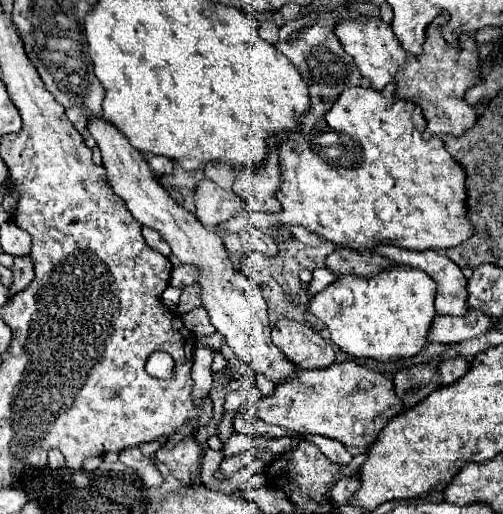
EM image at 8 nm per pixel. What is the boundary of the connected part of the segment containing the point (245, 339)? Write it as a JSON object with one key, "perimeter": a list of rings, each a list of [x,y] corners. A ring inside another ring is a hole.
{"perimeter":[[[90,116],[88,130],[102,152],[102,166],[114,168],[114,172],[108,172],[108,182],[126,202],[130,214],[140,224],[158,230],[182,264],[196,264],[202,270],[200,286],[204,308],[210,314],[212,326],[226,338],[226,344],[232,348],[232,352],[242,358],[254,370],[254,374],[264,374],[268,380],[272,380],[274,386],[294,378],[298,374],[296,364],[288,362],[288,358],[272,344],[266,302],[260,288],[254,282],[248,282],[242,272],[232,270],[222,238],[216,232],[204,228],[192,212],[184,210],[170,198],[166,188],[162,188],[154,178],[148,162],[142,158],[142,152],[128,142],[126,134],[118,126]]]}

